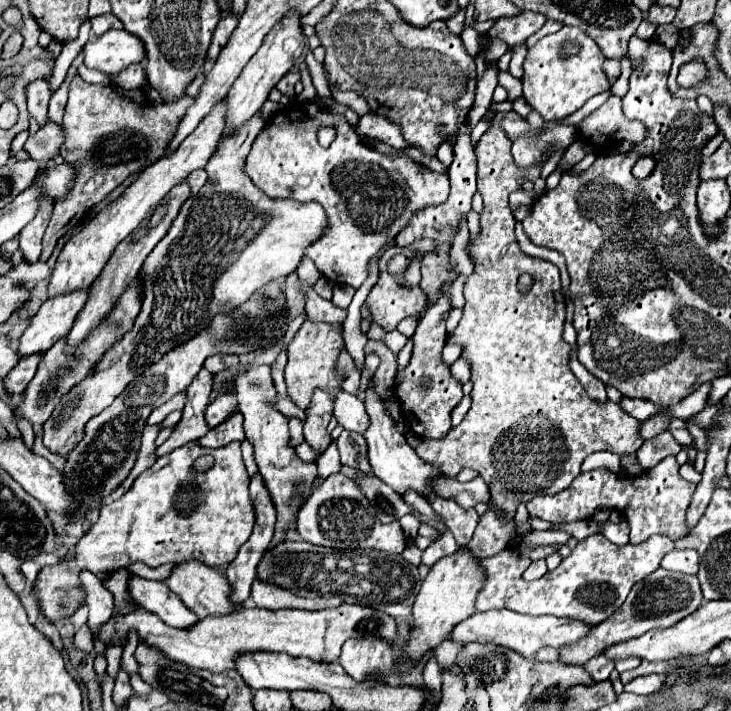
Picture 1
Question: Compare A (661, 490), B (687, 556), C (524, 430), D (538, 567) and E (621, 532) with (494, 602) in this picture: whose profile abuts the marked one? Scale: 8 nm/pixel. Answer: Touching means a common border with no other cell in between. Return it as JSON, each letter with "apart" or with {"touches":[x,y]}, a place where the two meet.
{"A":{"touches":[651,536]},"B":{"touches":[664,556]},"C":{"touches":[496,554]},"D":{"touches":[534,579]},"E":{"touches":[613,542]}}

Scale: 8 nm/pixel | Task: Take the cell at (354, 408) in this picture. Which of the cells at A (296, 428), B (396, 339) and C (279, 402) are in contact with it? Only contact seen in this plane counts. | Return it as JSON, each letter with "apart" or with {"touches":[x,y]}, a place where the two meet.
{"A":"apart","B":"apart","C":"apart"}

